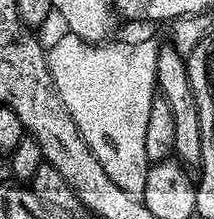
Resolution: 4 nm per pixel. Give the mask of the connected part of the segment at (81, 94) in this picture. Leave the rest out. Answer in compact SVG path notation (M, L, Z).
M68 32L47 50L49 71L62 104L69 109L71 120L79 128L83 140L91 152L103 164L103 172L115 180L133 198L140 198L147 184L147 172L151 165L147 156L147 120L145 119L145 40L117 42L106 40L100 44L85 42Z

